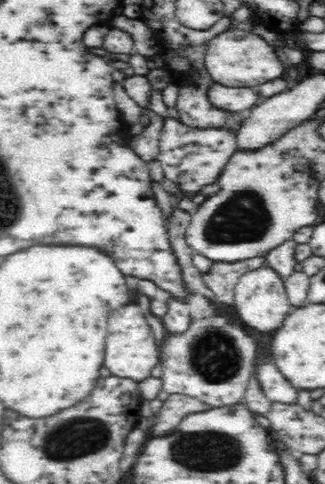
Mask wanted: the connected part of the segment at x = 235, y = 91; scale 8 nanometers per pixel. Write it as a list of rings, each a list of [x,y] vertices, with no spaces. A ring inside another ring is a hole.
[[[215,82],[210,90],[210,100],[215,105],[235,112],[251,109],[253,105],[259,103],[259,99],[261,99],[259,93],[249,87],[247,89],[245,87],[227,87]]]

